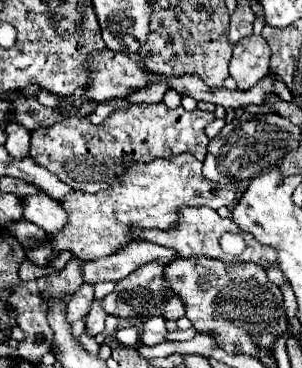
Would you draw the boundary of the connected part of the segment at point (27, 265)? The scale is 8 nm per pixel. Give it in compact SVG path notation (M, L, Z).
M29 257L23 259L21 267L19 267L19 277L23 281L29 281L29 279L37 279L37 277L43 277L43 275L49 275L51 271L49 269L43 269L39 265L35 265L33 261L29 261Z

